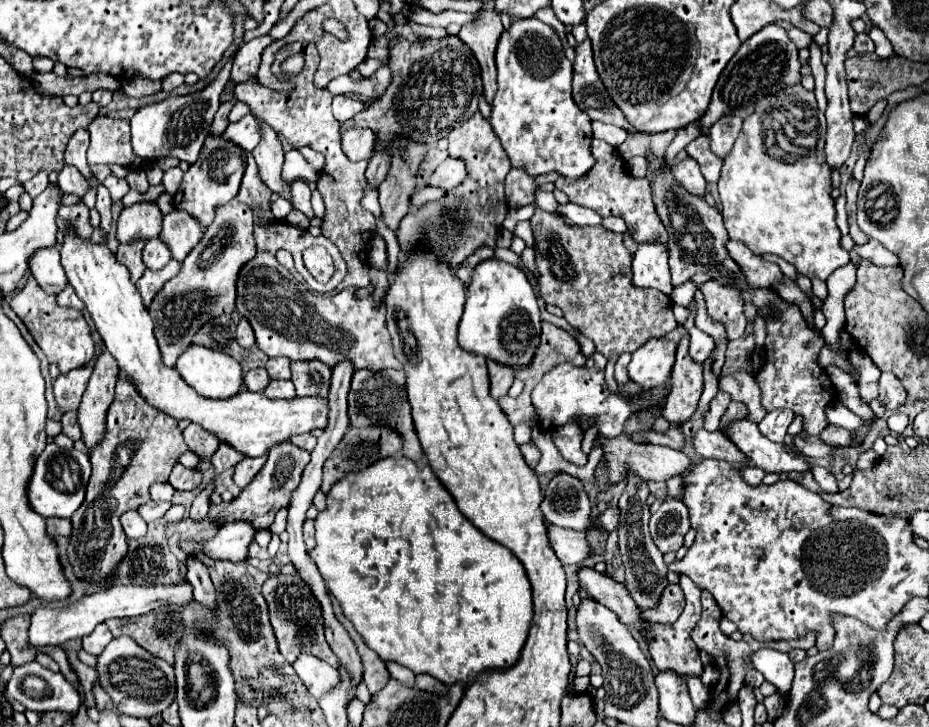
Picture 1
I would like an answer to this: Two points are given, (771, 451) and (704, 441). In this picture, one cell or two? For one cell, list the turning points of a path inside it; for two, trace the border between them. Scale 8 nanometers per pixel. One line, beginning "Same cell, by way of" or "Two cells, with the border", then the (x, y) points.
Two cells, with the border (724, 432), (731, 439), (731, 442), (733, 442), (733, 444), (736, 444), (741, 449), (741, 452), (744, 452), (751, 459), (752, 465)

